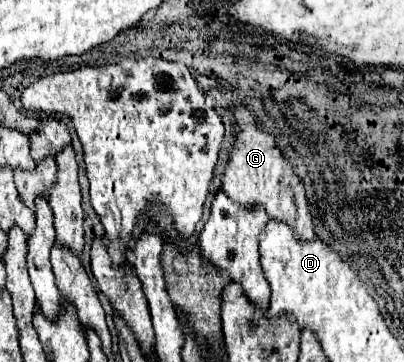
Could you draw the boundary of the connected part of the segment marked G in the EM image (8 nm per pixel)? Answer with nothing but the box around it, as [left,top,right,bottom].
[222,106,316,242]

